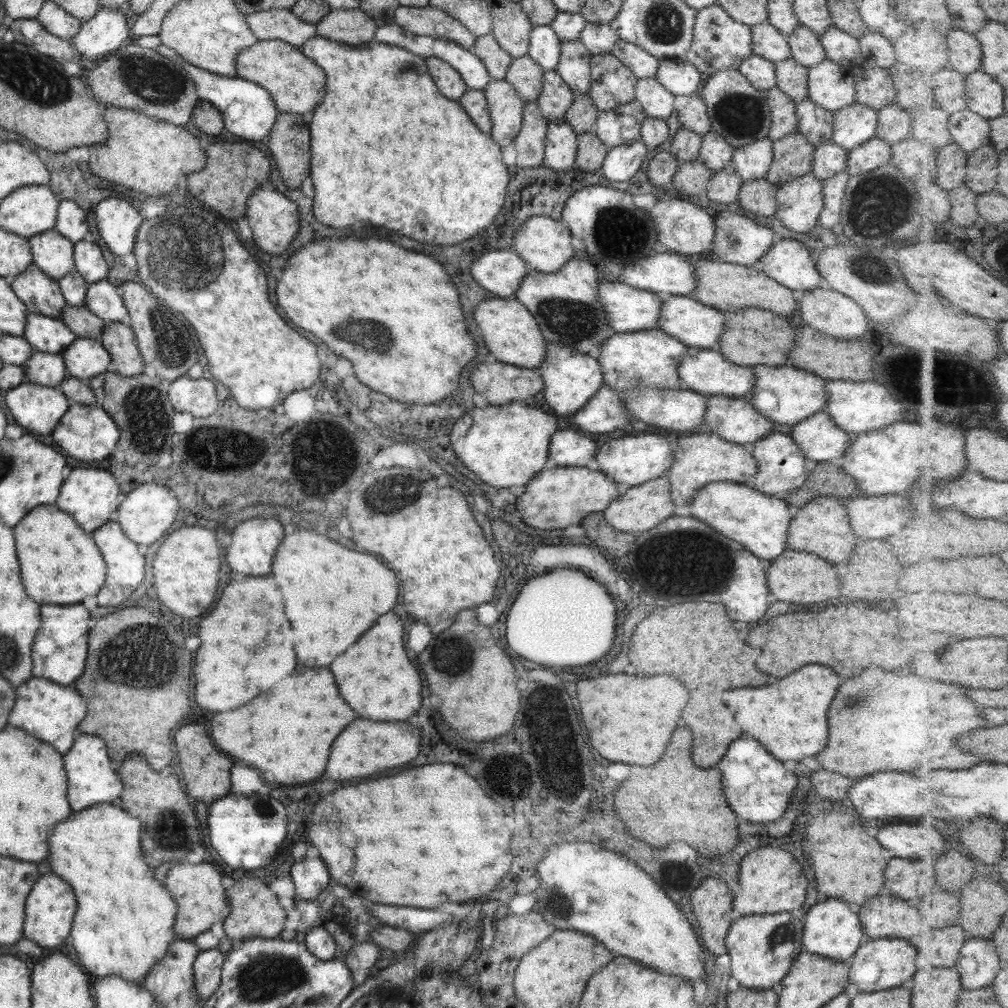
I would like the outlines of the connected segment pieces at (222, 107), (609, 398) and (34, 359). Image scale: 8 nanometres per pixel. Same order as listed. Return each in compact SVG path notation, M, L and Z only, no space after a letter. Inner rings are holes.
M159 45L156 51L167 58L173 58L176 62L181 62L183 68L191 74L191 80L195 85L196 96L201 101L207 101L213 105L221 115L224 127L239 138L244 140L263 140L268 138L269 129L275 121L278 110L271 99L271 96L261 86L253 84L253 82L245 79L235 77L222 77L221 75L214 75L209 71L191 66L185 61L181 61L173 49Z
M603 384L589 401L569 418L579 428L577 431L585 434L607 434L631 420L623 408L621 392Z
M34 351L23 364L26 382L57 388L67 372L61 355Z

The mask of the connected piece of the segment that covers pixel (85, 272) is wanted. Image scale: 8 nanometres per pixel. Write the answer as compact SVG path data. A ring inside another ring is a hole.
M81 239L73 243L72 255L74 270L87 284L106 278L107 264L97 244Z

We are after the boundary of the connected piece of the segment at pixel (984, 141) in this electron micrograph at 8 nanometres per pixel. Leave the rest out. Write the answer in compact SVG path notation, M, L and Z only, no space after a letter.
M970 109L951 115L949 128L954 142L969 154L983 145L991 144L990 119Z

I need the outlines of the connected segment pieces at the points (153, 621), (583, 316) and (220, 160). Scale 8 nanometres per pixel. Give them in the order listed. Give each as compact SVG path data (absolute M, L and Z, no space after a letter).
M125 608L115 614L103 616L88 634L89 652L85 662L85 672L77 678L77 690L89 700L89 712L77 723L77 730L82 734L93 734L105 743L110 760L122 760L131 752L141 755L153 770L161 770L173 758L171 750L171 732L177 728L177 722L189 710L189 682L191 682L191 652L183 648L183 634L179 628L169 622L155 618L153 614L141 608Z
M579 254L554 273L545 274L528 268L513 297L532 314L547 343L577 348L583 354L597 357L601 343L614 332L605 326L607 318L596 295L595 268L587 260L577 260L577 256Z
M211 143L203 148L207 162L203 169L186 176L187 190L223 218L245 218L245 201L261 186L268 186L269 159L246 143Z

